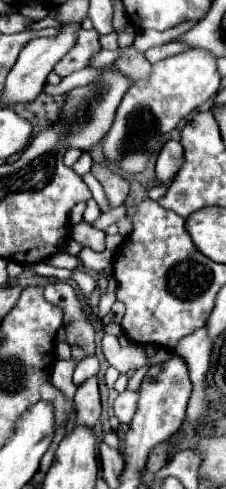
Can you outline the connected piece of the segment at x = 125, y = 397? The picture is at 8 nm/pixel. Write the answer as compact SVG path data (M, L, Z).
M123 391L123 393L115 399L113 409L115 409L117 419L119 419L123 425L131 423L133 413L135 413L135 409L137 409L137 399L139 399L139 391Z

